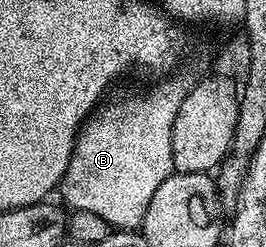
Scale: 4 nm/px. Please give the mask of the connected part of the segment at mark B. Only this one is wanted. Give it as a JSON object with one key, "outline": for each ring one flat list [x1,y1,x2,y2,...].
{"outline":[[168,79,161,81,166,83,159,84,150,95,125,95,122,99,113,100,110,98,102,102,86,119,77,133,71,161,67,165,67,173,63,173,59,188,59,195,66,199,64,202,72,210,95,213,96,216,103,217,113,229,140,228,147,213,147,205,151,205,151,197,155,197,155,189,163,185,167,176,174,174,171,129,175,125,175,113,179,113,179,105,183,105,187,83,181,79]]}

